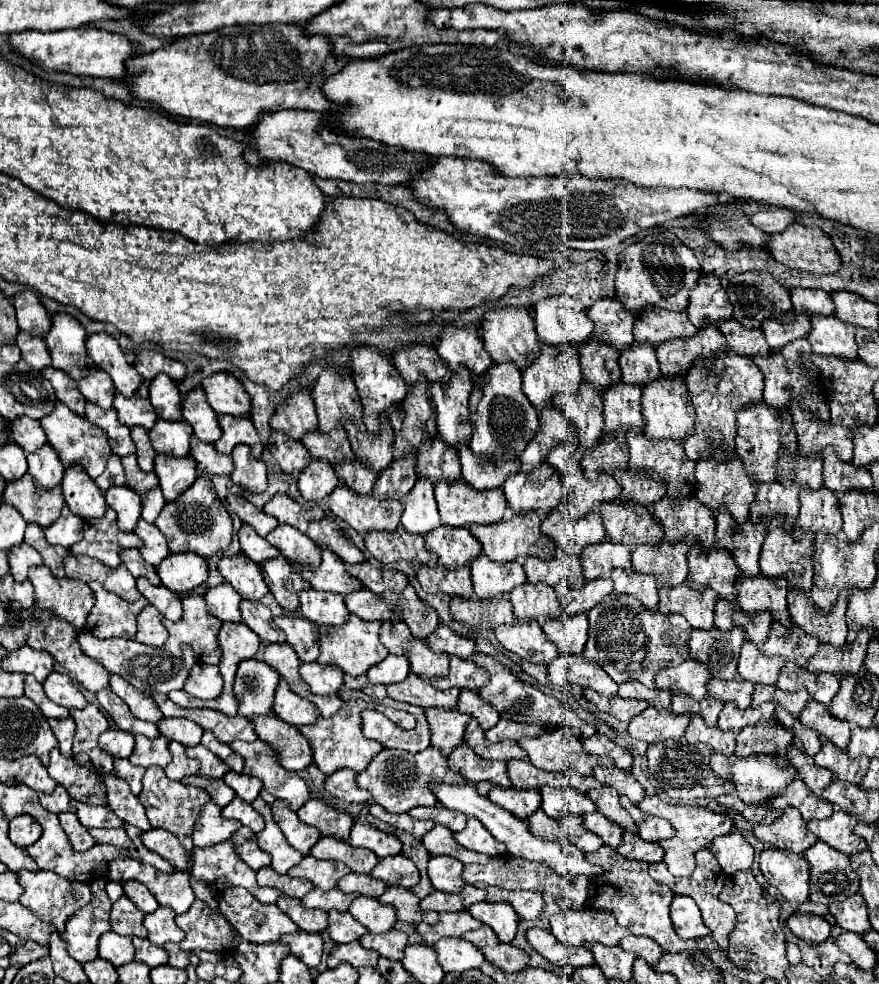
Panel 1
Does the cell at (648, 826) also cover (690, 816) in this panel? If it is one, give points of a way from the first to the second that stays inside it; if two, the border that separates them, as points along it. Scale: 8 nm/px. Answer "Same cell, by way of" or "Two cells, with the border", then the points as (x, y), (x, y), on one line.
Two cells, with the border (639, 806), (639, 809), (645, 815), (662, 817), (673, 826), (674, 836), (658, 843)

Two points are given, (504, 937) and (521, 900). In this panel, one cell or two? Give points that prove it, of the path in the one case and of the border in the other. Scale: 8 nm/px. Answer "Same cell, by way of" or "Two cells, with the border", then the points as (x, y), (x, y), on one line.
Two cells, with the border (486, 900), (490, 901), (491, 903), (510, 903), (515, 908), (515, 911), (517, 912), (517, 915), (519, 915), (520, 920)

